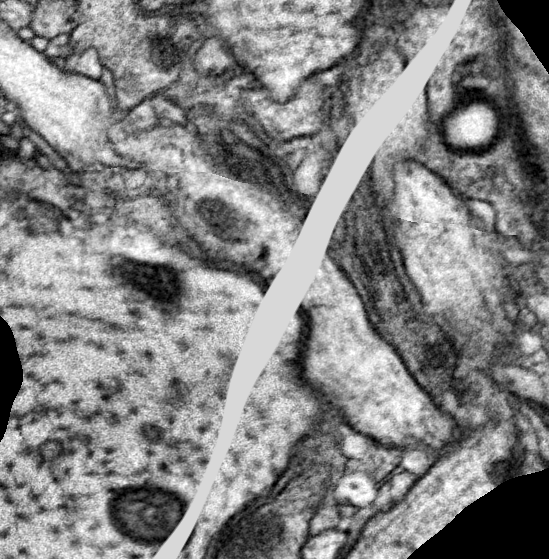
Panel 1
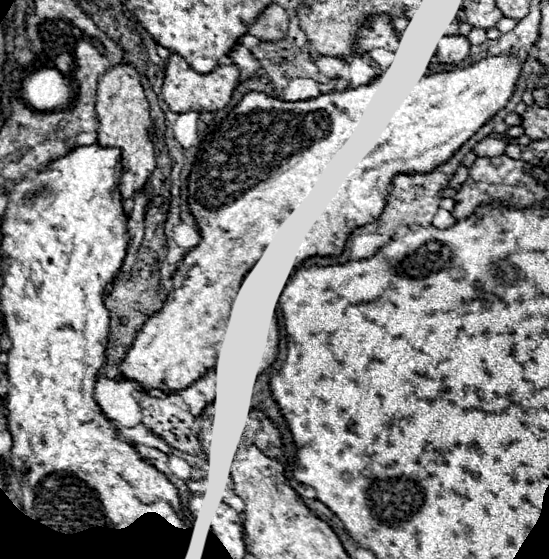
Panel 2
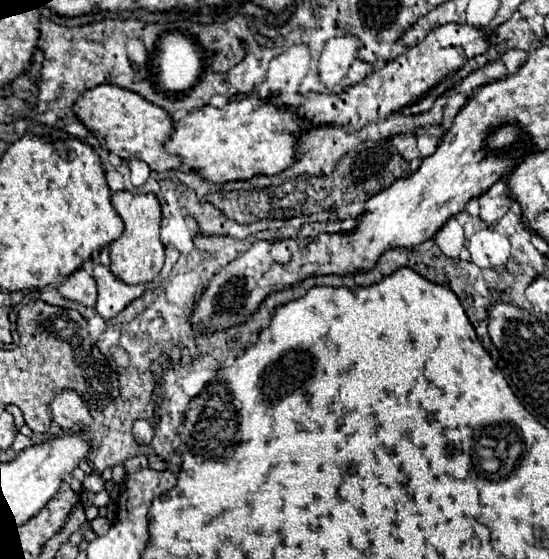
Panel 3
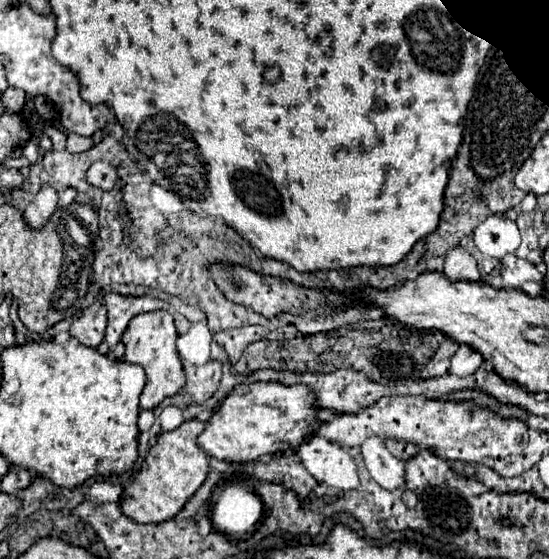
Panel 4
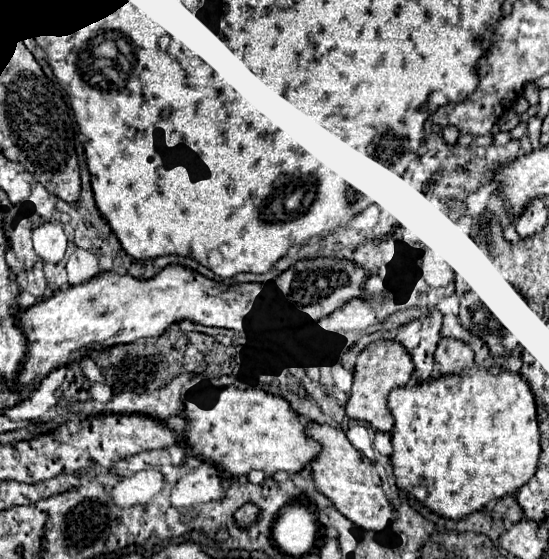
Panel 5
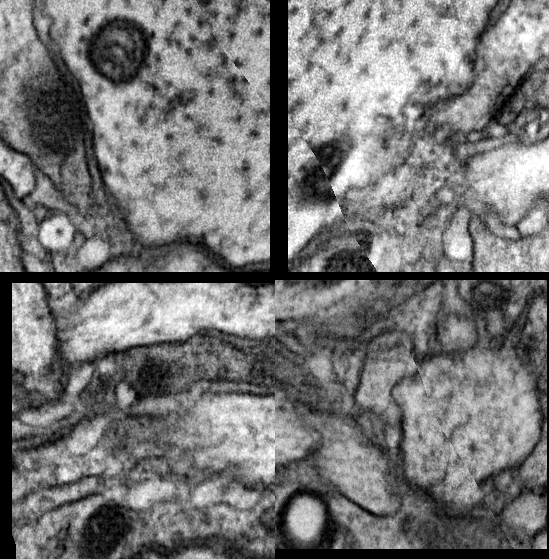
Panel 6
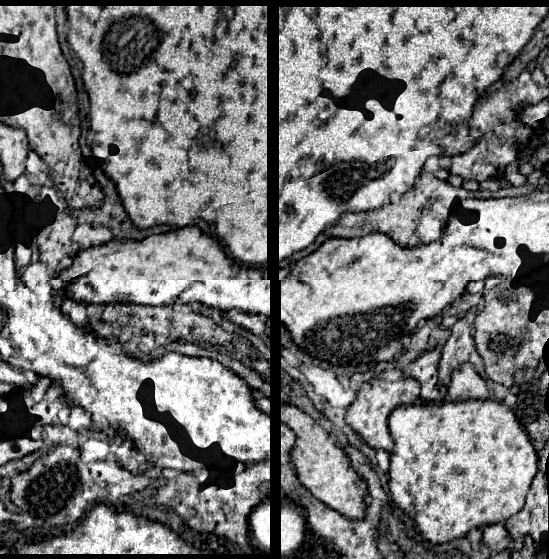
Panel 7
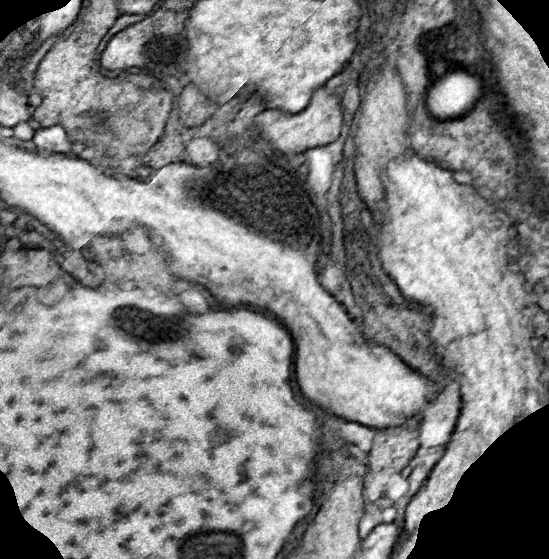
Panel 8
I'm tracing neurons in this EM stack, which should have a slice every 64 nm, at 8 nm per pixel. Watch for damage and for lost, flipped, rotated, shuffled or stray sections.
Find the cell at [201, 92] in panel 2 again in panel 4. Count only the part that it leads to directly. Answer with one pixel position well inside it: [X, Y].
[150, 339]

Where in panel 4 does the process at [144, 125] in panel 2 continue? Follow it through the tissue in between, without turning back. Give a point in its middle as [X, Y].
[172, 469]

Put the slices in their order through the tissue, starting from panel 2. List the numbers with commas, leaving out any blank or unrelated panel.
2, 8, 7, 1, 6, 5, 3, 4

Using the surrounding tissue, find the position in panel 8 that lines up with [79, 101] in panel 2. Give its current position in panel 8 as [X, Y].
[429, 112]

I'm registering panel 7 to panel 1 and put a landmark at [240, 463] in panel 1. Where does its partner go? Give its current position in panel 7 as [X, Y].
[129, 139]

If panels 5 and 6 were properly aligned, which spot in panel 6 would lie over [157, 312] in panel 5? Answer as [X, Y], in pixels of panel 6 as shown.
[180, 316]

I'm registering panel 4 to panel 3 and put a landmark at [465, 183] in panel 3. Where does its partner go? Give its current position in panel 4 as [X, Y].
[496, 304]

